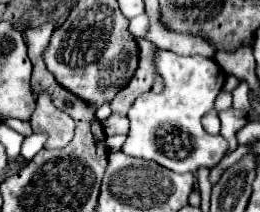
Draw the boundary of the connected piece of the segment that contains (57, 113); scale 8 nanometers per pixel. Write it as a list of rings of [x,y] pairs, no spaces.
[[[41,92],[37,96],[37,106],[35,106],[35,112],[29,122],[31,122],[33,132],[45,130],[49,134],[45,148],[67,146],[71,142],[73,132],[75,132],[75,120],[71,120],[71,116],[67,116],[65,112],[55,108],[55,104],[47,96],[47,92]]]

